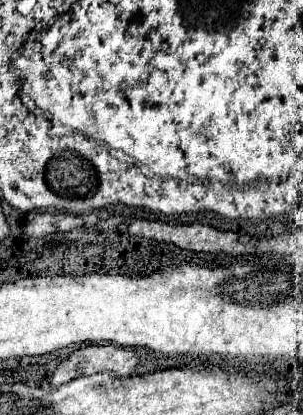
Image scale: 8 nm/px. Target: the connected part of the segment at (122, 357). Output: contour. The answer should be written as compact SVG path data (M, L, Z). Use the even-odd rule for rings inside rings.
M85 345L61 361L51 375L51 387L59 387L77 377L117 369L117 375L131 375L139 365L139 353L115 345Z

